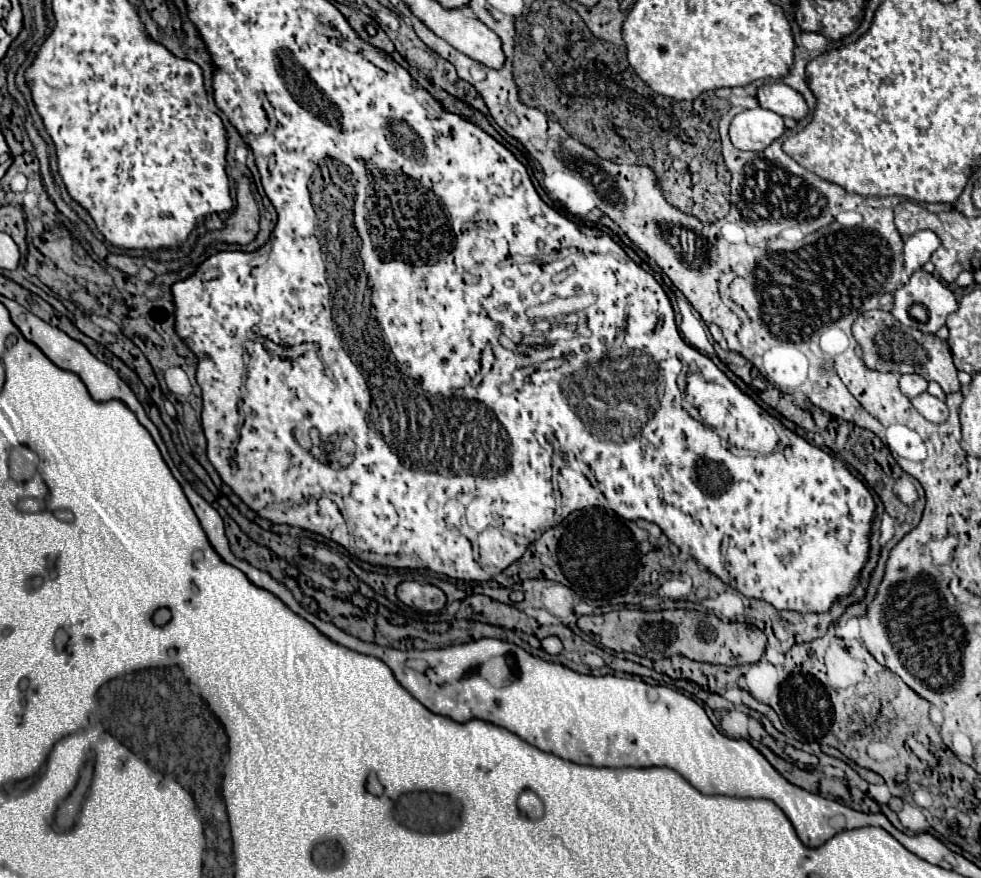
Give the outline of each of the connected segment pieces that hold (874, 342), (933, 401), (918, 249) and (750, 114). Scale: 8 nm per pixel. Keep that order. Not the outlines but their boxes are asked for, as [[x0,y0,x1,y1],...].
[[853,309,959,393],[911,393,949,423],[905,229,941,273],[729,107,785,151]]

